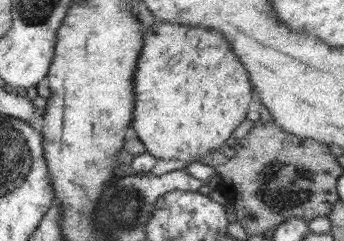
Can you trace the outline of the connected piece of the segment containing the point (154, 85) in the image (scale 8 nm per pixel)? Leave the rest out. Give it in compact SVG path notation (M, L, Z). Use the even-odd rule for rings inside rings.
M155 21L154 25L143 33L143 46L139 53L138 64L136 64L134 83L135 108L131 128L137 133L137 138L145 145L147 152L156 159L178 159L178 161L188 164L206 162L205 159L210 153L225 147L224 143L232 137L234 129L246 119L248 105L250 105L254 93L246 68L238 61L238 57L230 51L228 41L220 33L208 31L208 29L202 29L202 27L190 27L190 25L184 27L184 25L176 25L176 23L160 23L158 21Z

